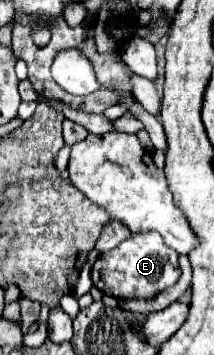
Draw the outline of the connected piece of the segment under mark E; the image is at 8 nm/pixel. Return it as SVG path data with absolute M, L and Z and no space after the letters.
M154 231L132 233L126 243L120 243L114 251L100 255L92 265L94 285L118 299L150 299L162 289L174 285L180 279L178 253L162 243L162 237Z

